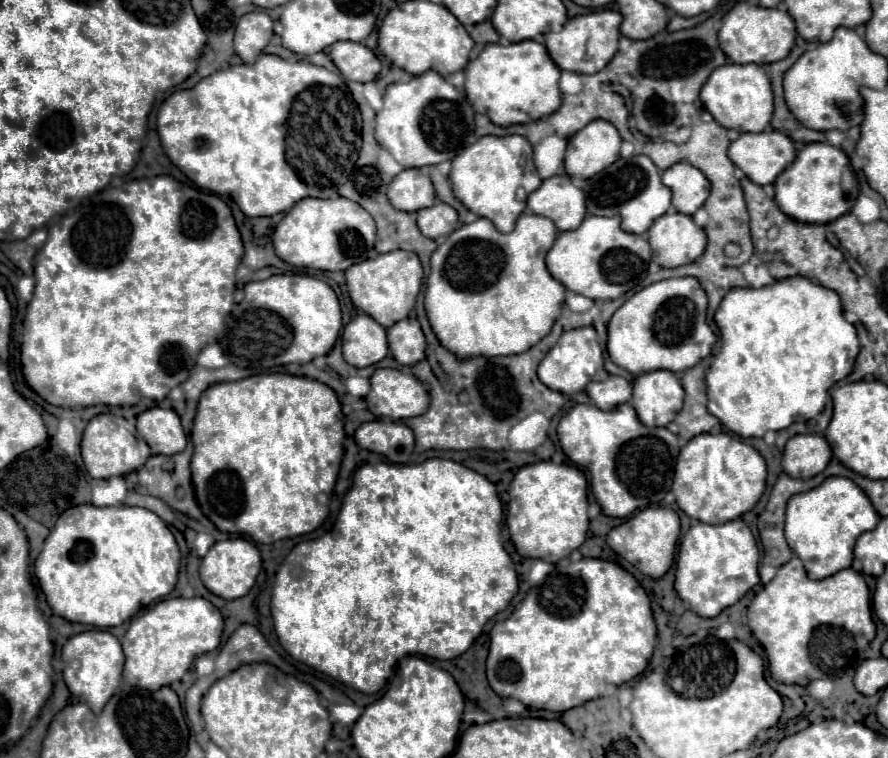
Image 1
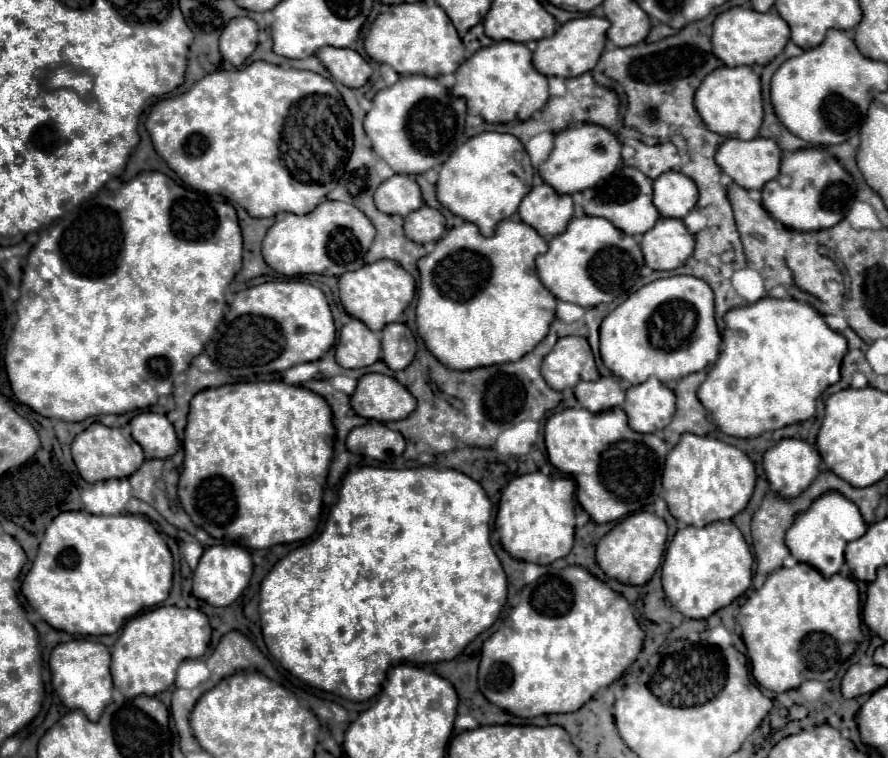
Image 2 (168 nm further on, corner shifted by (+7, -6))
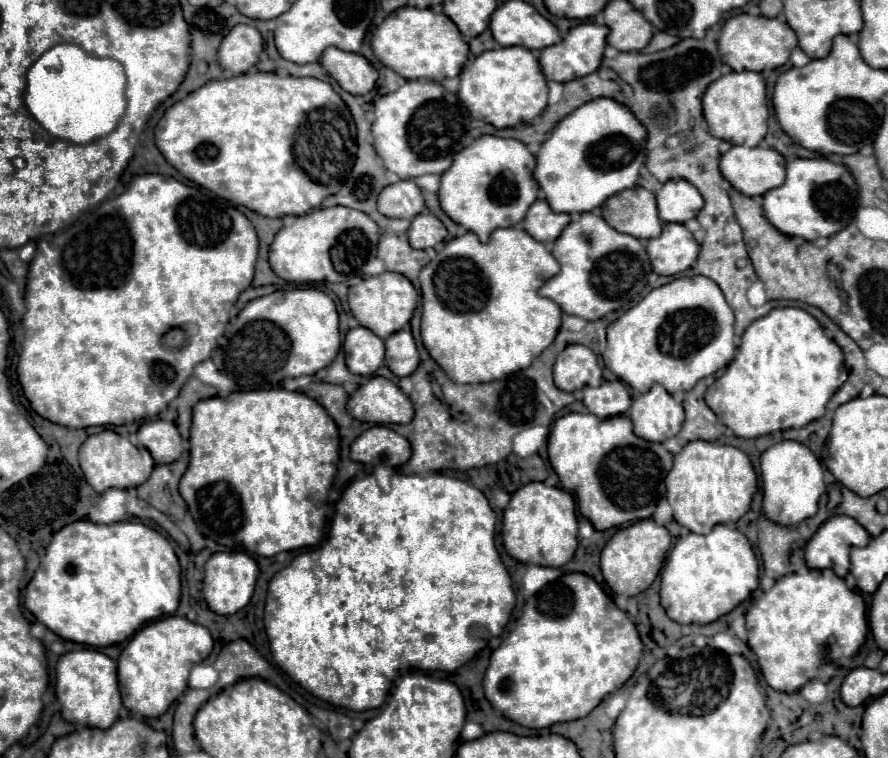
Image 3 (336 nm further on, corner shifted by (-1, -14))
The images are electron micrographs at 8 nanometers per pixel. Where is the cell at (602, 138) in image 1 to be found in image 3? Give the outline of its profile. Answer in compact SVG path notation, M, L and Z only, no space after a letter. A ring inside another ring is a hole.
M612 98L588 100L586 104L578 106L574 112L564 116L552 128L552 132L542 142L536 154L534 178L544 190L550 208L554 208L554 212L566 212L566 214L590 212L594 208L600 208L610 196L626 188L636 188L640 178L640 166L646 160L646 134L648 132L644 124L634 116L634 112Z

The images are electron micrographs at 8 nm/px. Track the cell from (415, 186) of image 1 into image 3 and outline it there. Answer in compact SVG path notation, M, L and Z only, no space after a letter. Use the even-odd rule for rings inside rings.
M400 180L386 186L378 196L378 212L388 218L414 218L424 210L424 198L414 180Z

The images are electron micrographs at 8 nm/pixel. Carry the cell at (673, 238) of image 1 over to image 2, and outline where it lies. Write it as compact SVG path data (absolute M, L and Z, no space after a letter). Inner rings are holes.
M658 218L654 228L642 236L642 252L646 266L652 270L674 270L682 266L694 252L694 236L682 220Z

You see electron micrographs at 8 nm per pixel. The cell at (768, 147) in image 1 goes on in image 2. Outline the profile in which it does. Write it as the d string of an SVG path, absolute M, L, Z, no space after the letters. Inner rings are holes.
M728 138L716 152L716 162L738 186L746 190L762 190L766 180L778 176L782 150L774 140Z

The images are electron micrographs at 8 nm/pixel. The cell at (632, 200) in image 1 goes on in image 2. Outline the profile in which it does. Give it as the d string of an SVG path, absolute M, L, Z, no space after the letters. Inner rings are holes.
M620 166L606 180L600 180L594 188L584 190L582 196L584 196L582 208L586 216L602 216L628 236L636 236L650 230L660 218L658 208L652 202L652 180L630 166Z

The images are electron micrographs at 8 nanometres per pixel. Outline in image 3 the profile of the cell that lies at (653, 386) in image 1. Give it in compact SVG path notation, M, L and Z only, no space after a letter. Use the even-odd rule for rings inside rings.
M658 384L640 394L628 414L634 424L634 434L650 442L664 442L676 436L684 422L682 404Z

